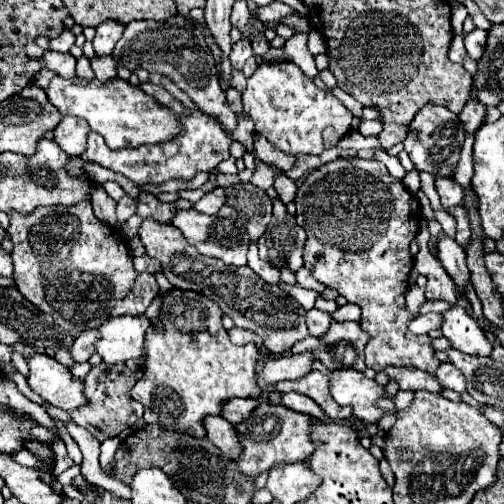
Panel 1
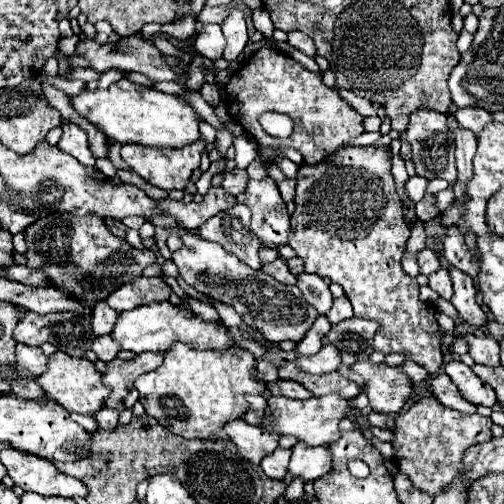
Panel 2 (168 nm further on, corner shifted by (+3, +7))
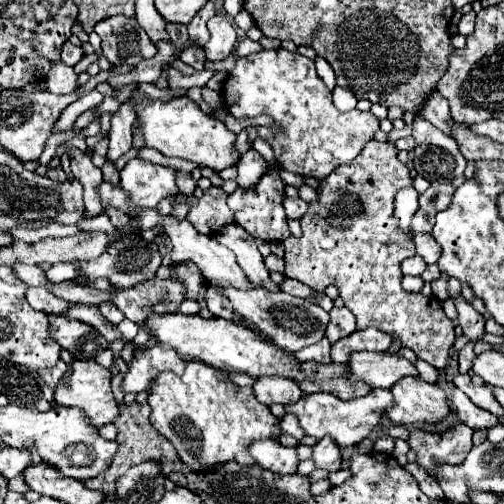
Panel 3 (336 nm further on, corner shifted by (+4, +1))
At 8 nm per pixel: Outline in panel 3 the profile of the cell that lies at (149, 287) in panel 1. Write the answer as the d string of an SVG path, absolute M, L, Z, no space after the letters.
M153 278L139 282L139 286L133 286L129 290L115 290L109 286L107 292L111 294L111 302L125 314L125 318L133 320L135 324L145 322L153 312L177 312L179 304L185 300L183 286L171 278Z

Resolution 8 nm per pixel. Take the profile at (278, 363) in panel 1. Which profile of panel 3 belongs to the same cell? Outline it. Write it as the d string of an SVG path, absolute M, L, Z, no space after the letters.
M353 352L347 368L351 382L365 382L371 388L389 388L403 376L417 376L411 362L385 352Z

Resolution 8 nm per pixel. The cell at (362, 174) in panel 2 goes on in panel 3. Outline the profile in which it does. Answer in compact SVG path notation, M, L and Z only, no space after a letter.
M367 142L363 154L349 162L347 166L339 166L327 178L323 178L317 186L317 200L309 202L307 214L303 214L301 236L289 236L283 242L285 262L287 262L287 278L299 280L313 290L325 290L329 284L339 288L339 296L345 306L355 314L357 328L375 326L393 336L393 342L401 342L403 348L411 348L419 360L429 362L437 370L441 370L449 358L449 350L455 342L453 322L445 316L441 302L437 298L427 298L421 294L411 294L401 286L401 262L415 254L413 242L399 232L393 218L393 196L399 188L409 186L411 176L403 162L397 158L397 148L389 142Z

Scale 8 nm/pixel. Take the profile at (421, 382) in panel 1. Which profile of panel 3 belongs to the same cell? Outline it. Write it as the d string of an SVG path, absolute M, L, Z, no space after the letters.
M453 388L451 390L451 410L459 416L459 420L463 424L467 424L469 428L473 430L479 430L479 428L491 428L499 422L497 416L493 414L487 414L487 410L479 410L459 388Z

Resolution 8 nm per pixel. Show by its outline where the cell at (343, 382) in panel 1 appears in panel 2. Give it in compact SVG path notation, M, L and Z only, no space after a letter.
M362 360L352 364L350 370L366 380L366 394L374 412L398 414L406 404L412 402L416 394L412 380L402 370L402 366L388 366L386 362L374 364L370 360Z

